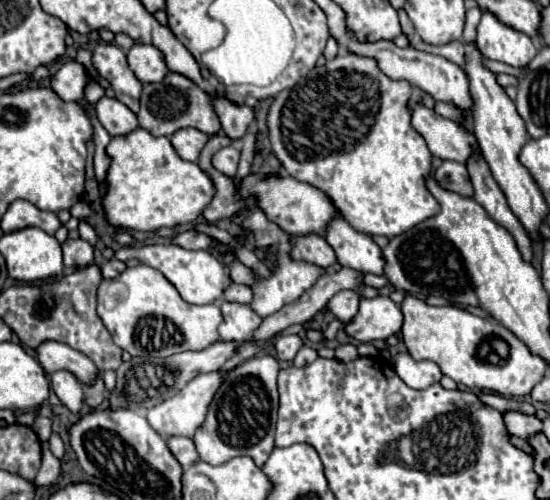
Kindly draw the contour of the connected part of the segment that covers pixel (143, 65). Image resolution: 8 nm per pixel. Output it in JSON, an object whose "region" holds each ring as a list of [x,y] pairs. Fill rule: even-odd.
{"region":[[[135,43],[127,51],[129,67],[143,83],[157,83],[163,81],[163,77],[169,73],[169,67],[165,63],[163,53],[155,45]]]}

